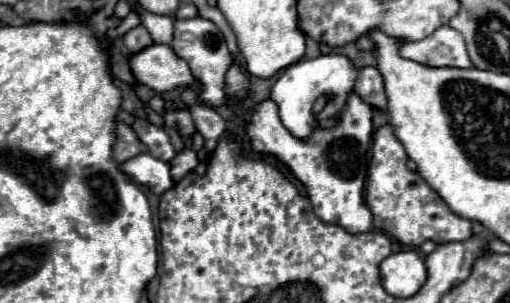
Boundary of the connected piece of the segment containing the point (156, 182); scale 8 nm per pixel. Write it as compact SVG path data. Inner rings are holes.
M140 153L120 163L120 171L134 183L146 185L156 195L162 195L174 187L174 181L170 177L170 167L164 161L152 157L150 153Z

